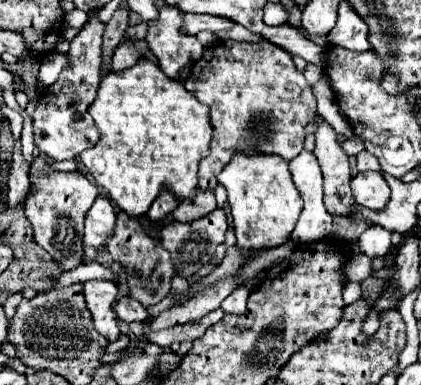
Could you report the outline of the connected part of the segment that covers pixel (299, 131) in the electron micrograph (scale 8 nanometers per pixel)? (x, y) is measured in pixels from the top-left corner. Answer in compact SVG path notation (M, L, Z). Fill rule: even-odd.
M227 39L205 47L183 85L199 103L209 107L213 127L209 155L199 163L197 173L201 189L209 187L209 179L223 171L235 151L243 155L279 155L291 161L303 151L305 127L317 115L315 95L295 69L291 55L269 41L245 43Z

